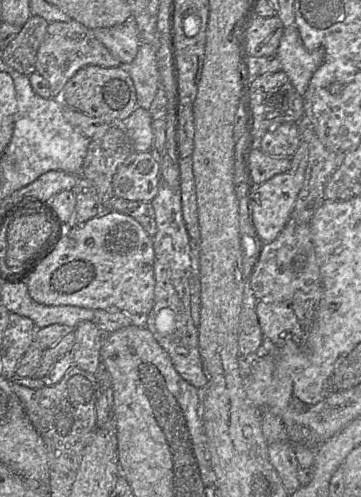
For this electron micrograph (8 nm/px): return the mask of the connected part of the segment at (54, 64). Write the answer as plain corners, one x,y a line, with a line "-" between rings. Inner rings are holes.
76,20
48,23
44,37
38,47
35,71
48,82
53,97
61,96
62,89
74,73
86,65
102,67
121,66
109,50
94,36
92,29

